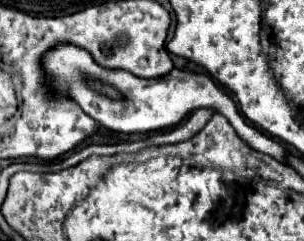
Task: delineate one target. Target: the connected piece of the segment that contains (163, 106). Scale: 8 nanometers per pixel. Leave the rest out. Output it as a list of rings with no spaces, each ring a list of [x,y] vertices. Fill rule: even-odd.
[[[61,44],[61,48],[53,48],[51,52],[45,54],[45,70],[47,76],[53,76],[49,82],[57,92],[61,94],[69,94],[87,116],[91,116],[99,126],[113,130],[113,132],[123,132],[123,134],[141,134],[141,132],[153,132],[153,130],[161,130],[161,128],[171,128],[177,126],[189,112],[193,112],[195,108],[215,108],[217,112],[221,112],[231,126],[237,130],[237,134],[255,150],[265,152],[269,156],[275,156],[277,160],[285,162],[285,148],[271,140],[269,136],[261,134],[257,128],[247,126],[243,116],[239,114],[239,110],[235,108],[233,100],[207,76],[207,74],[195,74],[189,70],[177,70],[173,68],[169,74],[161,76],[161,78],[153,78],[153,80],[145,80],[145,78],[137,78],[125,70],[105,70],[101,66],[97,66],[91,58],[91,54],[83,48],[71,46],[71,44]],[[91,80],[103,82],[107,86],[117,88],[119,98],[109,98],[105,94],[101,94],[99,90],[93,90],[89,86]]]

